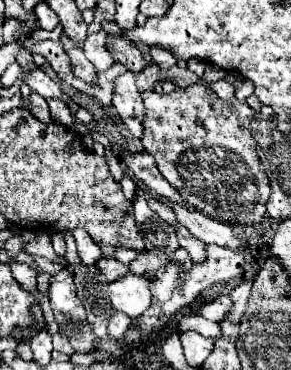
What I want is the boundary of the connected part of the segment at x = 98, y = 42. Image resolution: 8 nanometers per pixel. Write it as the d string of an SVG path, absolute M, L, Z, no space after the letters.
M99 31L99 33L91 33L87 37L87 41L83 43L83 51L85 51L87 59L95 65L97 71L105 71L113 65L111 53L105 47L105 39L107 39L107 33Z

